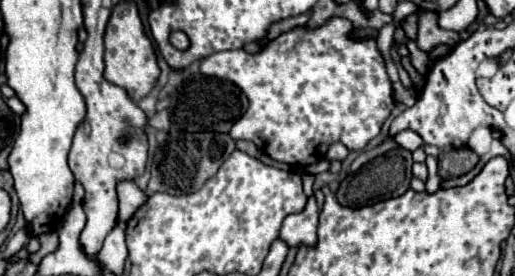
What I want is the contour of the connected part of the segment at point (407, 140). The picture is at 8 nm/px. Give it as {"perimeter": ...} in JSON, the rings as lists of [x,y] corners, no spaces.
{"perimeter":[[[403,131],[403,133],[397,133],[393,137],[401,147],[409,149],[409,151],[415,151],[423,141],[419,141],[419,135],[417,133],[411,133],[411,131]]]}

